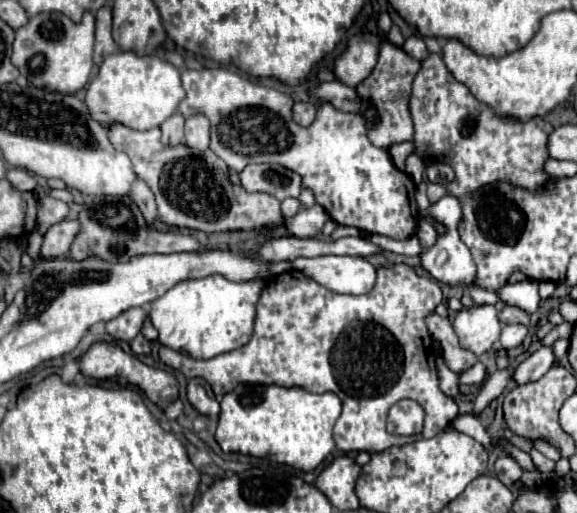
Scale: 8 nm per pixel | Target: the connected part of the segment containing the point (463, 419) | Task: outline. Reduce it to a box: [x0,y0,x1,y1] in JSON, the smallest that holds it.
[452,413,494,453]

